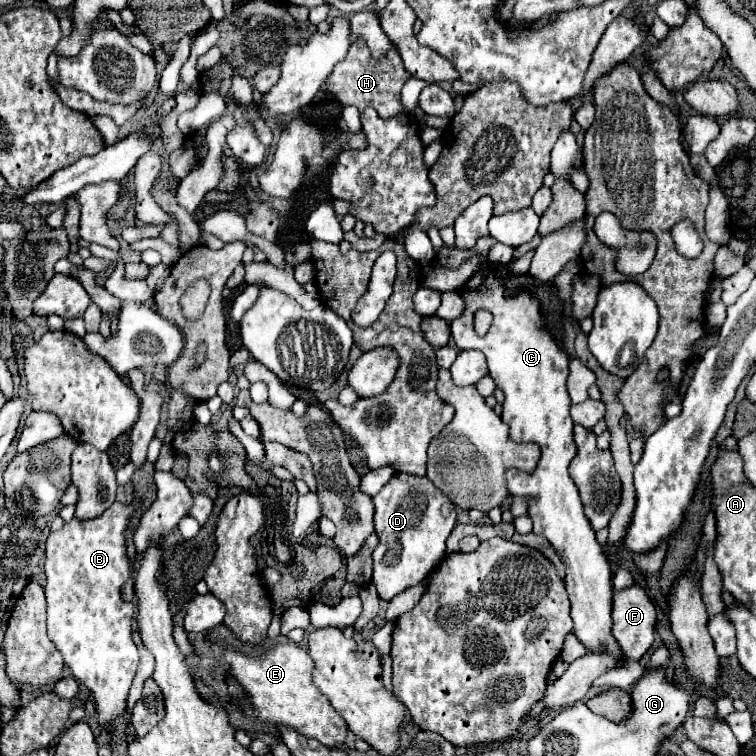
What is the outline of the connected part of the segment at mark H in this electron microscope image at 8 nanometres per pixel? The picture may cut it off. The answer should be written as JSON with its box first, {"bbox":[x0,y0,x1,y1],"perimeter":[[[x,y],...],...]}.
{"bbox":[324,40,410,118],"perimeter":[[[356,40],[348,50],[348,56],[336,64],[324,88],[334,94],[344,106],[356,106],[360,112],[370,106],[380,114],[380,118],[392,118],[400,114],[400,88],[408,78],[410,76],[404,72],[404,64],[396,50],[384,56],[384,60],[372,60],[372,56],[368,56],[368,48],[364,48],[364,42]]]}

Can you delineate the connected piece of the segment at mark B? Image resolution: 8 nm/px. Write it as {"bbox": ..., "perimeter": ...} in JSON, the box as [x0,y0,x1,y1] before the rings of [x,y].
{"bbox":[44,500,140,724],"perimeter":[[[130,500],[130,502],[114,502],[106,512],[102,512],[98,518],[94,520],[80,520],[80,518],[72,518],[70,522],[66,522],[58,532],[52,532],[46,540],[46,576],[48,576],[48,582],[44,586],[46,590],[46,600],[48,600],[48,638],[56,644],[56,648],[62,652],[64,656],[64,662],[66,666],[72,670],[72,674],[76,676],[76,680],[80,680],[86,688],[90,688],[90,692],[94,694],[94,702],[96,702],[96,710],[98,710],[98,718],[100,718],[100,724],[108,724],[110,720],[114,720],[116,716],[122,716],[126,714],[126,696],[128,696],[128,688],[134,680],[134,674],[136,674],[136,668],[138,668],[138,662],[140,662],[140,654],[138,654],[138,648],[132,640],[132,620],[134,620],[134,614],[136,614],[136,608],[134,604],[130,602],[124,602],[120,598],[120,590],[122,586],[132,578],[132,570],[130,570],[130,564],[128,564],[128,556],[126,556],[126,530],[130,526],[130,520],[132,516],[136,514],[136,510],[140,508],[140,500]]]}

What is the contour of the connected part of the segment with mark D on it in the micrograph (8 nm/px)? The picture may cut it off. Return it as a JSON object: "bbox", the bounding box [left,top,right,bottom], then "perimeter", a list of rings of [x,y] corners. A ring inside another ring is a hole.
{"bbox":[372,472,456,600],"perimeter":[[[398,472],[374,498],[374,524],[378,546],[372,554],[372,582],[382,600],[392,600],[410,586],[420,584],[446,556],[446,540],[456,526],[456,508],[426,478]]]}

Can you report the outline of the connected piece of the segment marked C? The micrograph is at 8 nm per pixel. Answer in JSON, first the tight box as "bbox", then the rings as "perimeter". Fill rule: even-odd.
{"bbox":[432,236,624,662],"perimeter":[[[482,236],[478,238],[476,246],[470,250],[458,250],[456,246],[442,246],[432,260],[432,266],[436,268],[450,268],[456,270],[460,268],[464,262],[468,262],[474,256],[482,256],[484,260],[480,262],[480,266],[476,268],[476,272],[464,282],[460,296],[466,304],[464,312],[454,318],[450,322],[450,332],[452,338],[456,342],[456,346],[460,350],[480,350],[484,352],[486,360],[488,360],[488,370],[490,376],[494,378],[496,386],[504,392],[506,400],[504,400],[504,410],[502,410],[502,420],[510,426],[510,440],[512,442],[536,442],[542,448],[542,458],[538,462],[538,468],[532,474],[526,474],[522,470],[510,468],[506,470],[506,490],[510,496],[528,496],[528,516],[534,522],[534,532],[544,536],[546,540],[550,540],[550,544],[554,546],[554,550],[558,552],[560,560],[566,566],[566,590],[570,596],[570,604],[572,604],[572,620],[574,620],[574,636],[584,644],[586,650],[590,652],[608,652],[612,654],[618,662],[624,660],[624,652],[620,650],[618,642],[614,640],[610,626],[612,626],[612,598],[614,598],[614,586],[612,586],[612,566],[608,564],[608,558],[602,550],[602,546],[596,542],[594,530],[590,528],[588,518],[584,516],[582,510],[582,502],[578,496],[578,488],[574,486],[570,474],[568,474],[568,464],[570,460],[576,456],[576,444],[574,444],[574,422],[570,418],[570,396],[566,390],[566,378],[568,378],[568,364],[570,358],[568,354],[560,348],[560,344],[556,342],[556,338],[552,336],[552,332],[546,326],[546,318],[542,314],[542,302],[532,294],[532,292],[518,292],[516,296],[506,296],[506,286],[504,280],[490,268],[488,262],[488,252],[490,248],[496,244],[496,240],[492,236]],[[478,310],[486,310],[492,314],[492,326],[484,336],[478,336],[472,328],[472,320],[474,314]]]}

